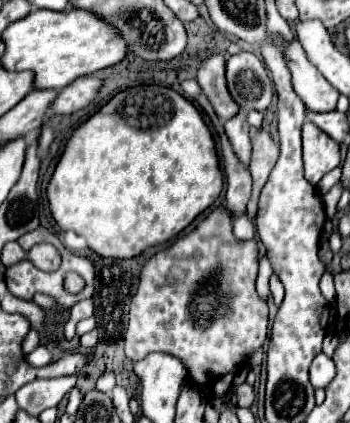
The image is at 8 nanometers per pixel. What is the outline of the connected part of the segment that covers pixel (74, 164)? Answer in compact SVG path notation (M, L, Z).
M142 84L142 86L132 86L132 88L126 88L126 90L118 92L94 116L90 116L84 124L80 124L72 132L56 168L54 168L54 174L48 182L46 196L48 196L50 214L52 214L54 222L60 226L60 230L72 230L78 236L82 236L86 240L88 248L94 250L98 256L104 256L104 258L134 258L134 256L142 254L146 248L162 244L170 238L174 238L180 230L184 230L200 212L204 212L206 208L210 208L216 202L216 198L222 192L222 186L224 186L224 178L222 178L222 172L220 172L220 166L218 166L214 140L212 140L212 134L210 134L208 126L204 124L200 112L196 110L196 106L190 100L186 100L184 96L180 96L178 92L174 92L166 86Z

